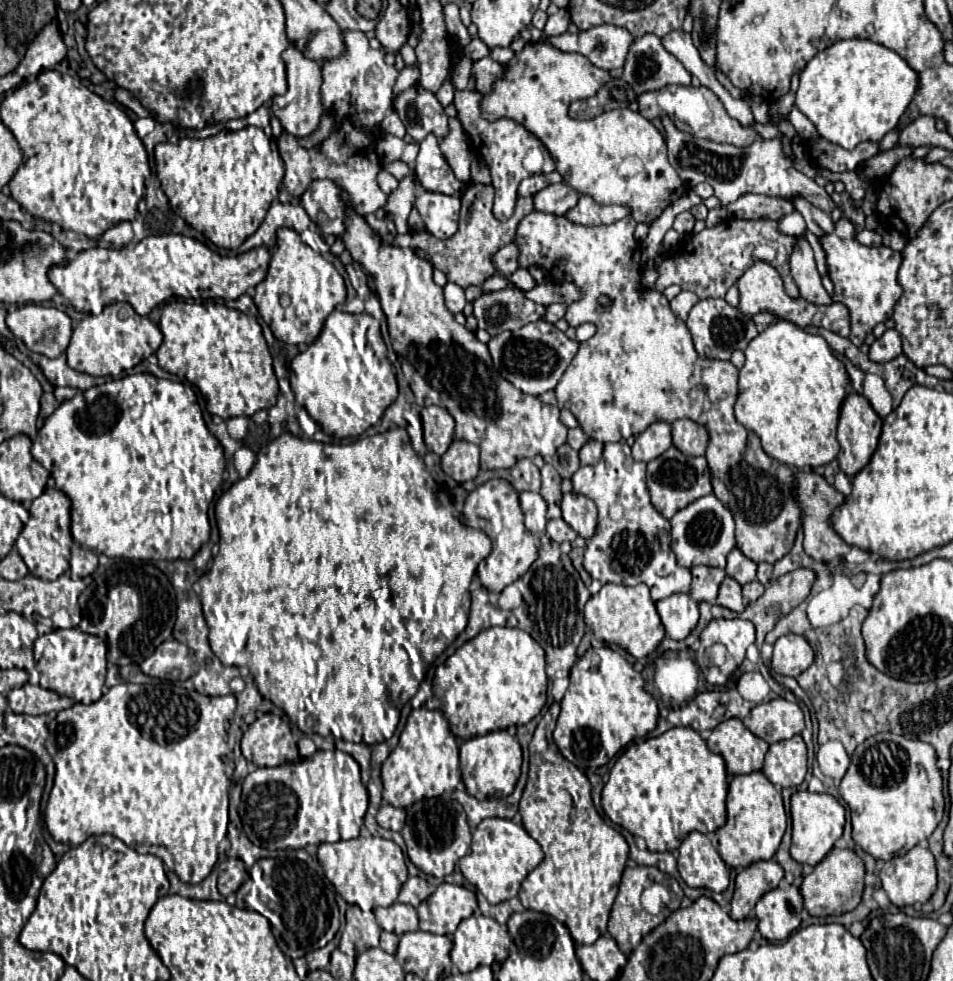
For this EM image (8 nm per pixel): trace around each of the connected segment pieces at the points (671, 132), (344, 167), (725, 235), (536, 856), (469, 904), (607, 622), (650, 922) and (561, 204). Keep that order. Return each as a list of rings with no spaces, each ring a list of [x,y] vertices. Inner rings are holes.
[[[662,116],[660,122],[666,130],[670,164],[678,170],[680,178],[690,186],[708,182],[714,188],[722,206],[736,202],[744,194],[780,196],[780,198],[790,198],[790,200],[806,198],[810,204],[814,204],[816,208],[822,208],[828,214],[836,206],[822,186],[818,186],[812,178],[796,170],[794,158],[784,154],[784,144],[780,136],[770,138],[770,140],[756,138],[750,146],[738,148],[734,144],[718,144],[718,142],[710,142],[704,138],[696,138],[688,132],[682,132],[674,126],[674,122],[668,116]]]
[[[344,32],[344,38],[348,52],[342,58],[322,64],[322,100],[326,110],[334,116],[336,130],[326,142],[322,142],[318,150],[300,148],[298,140],[292,134],[282,132],[278,138],[278,150],[286,168],[284,184],[292,196],[300,198],[312,180],[330,178],[350,196],[352,206],[360,214],[370,214],[382,208],[388,196],[376,184],[380,160],[374,154],[374,142],[378,140],[378,134],[366,134],[362,126],[374,126],[374,130],[378,130],[382,118],[386,116],[386,110],[392,110],[392,88],[398,72],[394,66],[388,66],[384,62],[382,50],[370,48],[364,32]]]
[[[724,220],[714,228],[706,228],[700,234],[692,234],[688,236],[688,240],[684,242],[684,246],[674,254],[670,252],[668,258],[658,266],[660,278],[656,280],[656,288],[664,290],[672,284],[678,284],[682,290],[692,290],[700,300],[702,298],[724,298],[728,288],[740,278],[740,270],[732,268],[732,266],[724,266],[720,262],[720,256],[726,252],[740,252],[746,246],[760,246],[760,244],[768,244],[776,250],[776,258],[772,262],[772,266],[780,272],[780,276],[784,278],[784,286],[786,292],[796,298],[798,296],[798,286],[790,276],[790,254],[796,246],[796,236],[788,236],[782,234],[778,230],[778,220]]]
[[[488,818],[478,824],[472,834],[472,854],[464,856],[458,866],[462,874],[486,896],[490,904],[500,904],[518,894],[524,878],[544,860],[544,852],[534,838],[528,836],[524,826],[506,818]]]
[[[440,884],[436,892],[418,906],[420,930],[450,936],[464,918],[478,908],[476,894],[458,884]]]
[[[604,584],[598,594],[594,594],[584,608],[586,626],[594,632],[600,642],[618,644],[634,658],[644,658],[656,650],[664,640],[666,632],[656,612],[656,604],[650,598],[650,588],[646,584],[622,586],[622,584]]]
[[[628,866],[628,868],[624,870],[622,882],[620,882],[620,892],[618,892],[616,902],[614,902],[614,908],[612,908],[612,912],[610,912],[608,932],[610,932],[610,936],[616,940],[618,948],[620,948],[626,956],[628,956],[634,948],[638,948],[638,944],[642,942],[642,938],[644,938],[650,930],[654,930],[658,924],[662,924],[662,922],[668,918],[668,914],[670,914],[670,910],[666,910],[666,912],[660,912],[658,916],[652,916],[652,914],[648,914],[648,912],[640,906],[640,894],[642,894],[642,890],[644,890],[650,882],[654,882],[654,880],[672,880],[672,878],[668,878],[668,876],[666,876],[664,872],[660,872],[658,868],[648,868],[648,866]]]
[[[566,182],[546,186],[534,196],[534,208],[540,212],[550,212],[550,214],[566,214],[576,206],[580,198],[580,192],[568,186]]]

